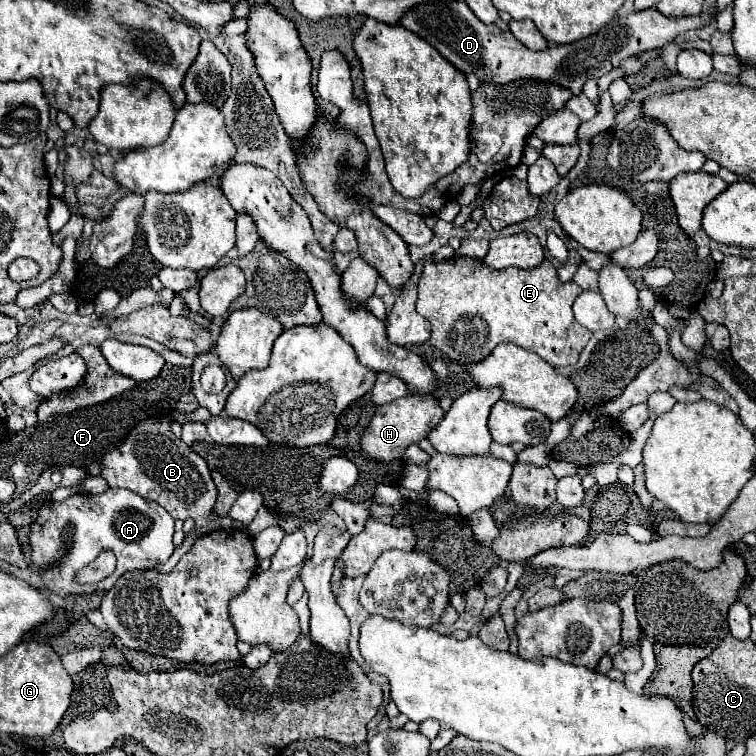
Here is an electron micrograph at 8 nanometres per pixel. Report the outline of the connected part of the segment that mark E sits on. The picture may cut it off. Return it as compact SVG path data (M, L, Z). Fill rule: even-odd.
M455 255L445 261L425 263L423 275L419 279L419 299L417 311L429 319L431 323L431 345L435 345L443 355L447 355L453 363L479 363L483 361L499 343L515 343L525 347L527 351L537 353L549 365L567 367L575 365L579 353L585 349L591 339L591 331L575 321L571 305L581 295L581 287L573 281L561 283L557 277L557 269L545 259L535 269L491 269L481 259L469 259Z

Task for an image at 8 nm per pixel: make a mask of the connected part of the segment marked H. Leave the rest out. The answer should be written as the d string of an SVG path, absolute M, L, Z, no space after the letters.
M407 393L405 397L399 397L387 405L381 405L371 423L367 425L367 429L363 431L361 437L361 449L377 459L377 461L393 461L393 459L401 459L405 455L405 449L411 443L419 443L421 439L425 439L443 419L443 409L439 407L439 401L433 395L419 395L419 393Z

